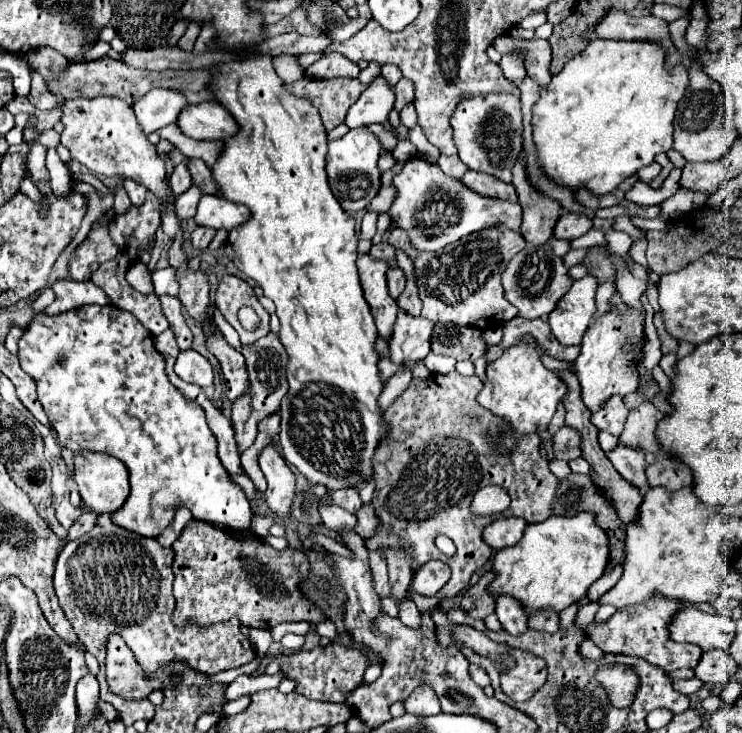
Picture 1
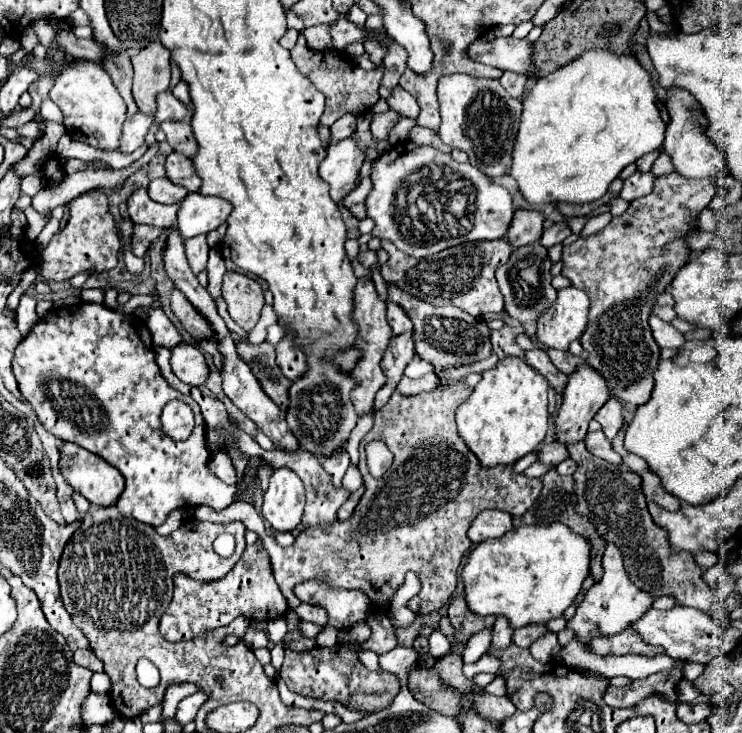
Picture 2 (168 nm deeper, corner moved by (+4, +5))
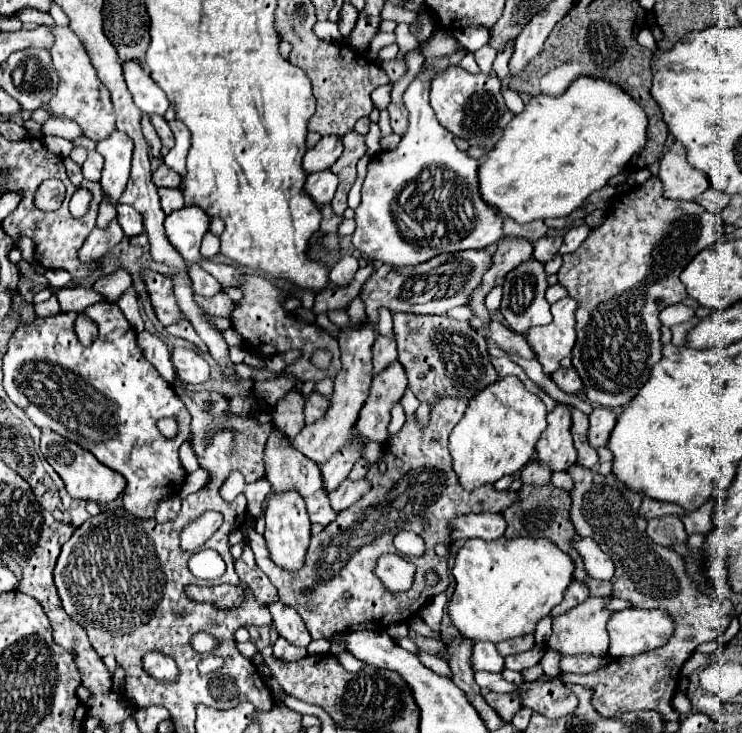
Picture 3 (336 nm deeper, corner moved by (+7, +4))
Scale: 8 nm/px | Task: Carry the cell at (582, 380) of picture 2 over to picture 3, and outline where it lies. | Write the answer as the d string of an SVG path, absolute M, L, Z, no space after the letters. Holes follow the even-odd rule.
M559 403L547 415L547 429L541 433L535 451L537 461L551 471L567 471L577 461L577 451L571 439L569 405Z

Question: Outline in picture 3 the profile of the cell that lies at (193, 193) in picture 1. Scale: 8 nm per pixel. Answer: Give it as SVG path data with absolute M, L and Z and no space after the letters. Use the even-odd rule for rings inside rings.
M117 205L117 221L119 221L125 237L143 233L143 217L129 205Z

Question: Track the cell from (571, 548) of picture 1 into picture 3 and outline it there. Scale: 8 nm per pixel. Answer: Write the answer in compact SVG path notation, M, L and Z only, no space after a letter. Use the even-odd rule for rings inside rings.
M469 539L455 555L451 569L455 591L447 613L461 637L471 641L499 643L531 635L535 625L561 603L565 589L573 581L573 569L571 557L545 539Z

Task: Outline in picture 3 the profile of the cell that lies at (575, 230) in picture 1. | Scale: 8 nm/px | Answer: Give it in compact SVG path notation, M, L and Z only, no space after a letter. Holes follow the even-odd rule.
M541 237L539 241L533 243L533 247L535 247L533 257L537 261L541 261L541 263L547 263L547 261L551 261L555 257L555 253L561 247L561 243L563 243L561 237Z

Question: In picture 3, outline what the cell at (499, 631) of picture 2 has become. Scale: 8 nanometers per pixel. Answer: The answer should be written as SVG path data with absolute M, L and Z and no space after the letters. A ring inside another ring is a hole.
M477 641L471 651L471 667L473 671L493 671L501 673L503 659L497 653L495 645L489 641Z

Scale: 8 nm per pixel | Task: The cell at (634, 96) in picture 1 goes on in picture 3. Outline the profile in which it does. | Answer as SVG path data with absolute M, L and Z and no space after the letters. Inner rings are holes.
M579 77L577 81L573 81L569 85L569 89L563 93L563 95L557 95L557 97L551 97L551 95L537 95L537 97L531 97L531 101L525 105L525 111L521 115L515 115L509 125L505 127L503 131L503 137L501 141L493 147L493 151L487 153L485 161L479 165L479 193L481 193L481 199L487 203L487 205L493 205L497 207L497 213L501 217L509 217L513 219L515 223L531 223L535 219L547 219L547 217L567 217L569 213L573 213L575 209L579 209L583 205L583 201L597 189L605 187L605 183L619 175L625 165L629 163L629 159L643 149L645 145L645 135L647 131L647 117L643 113L643 109L619 87L619 85L613 85L609 81L603 81L603 79L593 79L593 77Z

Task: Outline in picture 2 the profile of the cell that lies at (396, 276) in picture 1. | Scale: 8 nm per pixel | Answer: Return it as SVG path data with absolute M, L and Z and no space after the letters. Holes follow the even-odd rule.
M394 284L388 286L388 300L398 302L406 310L406 314L412 318L416 352L424 360L430 360L434 364L436 372L440 372L444 366L474 364L474 362L484 360L484 358L488 358L492 354L490 328L488 328L486 320L474 318L468 312L464 312L460 308L454 308L454 306L436 308L436 306L432 306L428 302L420 302L414 296L408 296L408 292L404 292L402 288L396 288Z

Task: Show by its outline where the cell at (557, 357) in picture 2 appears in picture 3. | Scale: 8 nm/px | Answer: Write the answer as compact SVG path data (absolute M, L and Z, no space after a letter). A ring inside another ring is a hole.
M573 367L571 369L557 369L551 379L565 393L577 393L583 389L583 383L581 383L581 379Z

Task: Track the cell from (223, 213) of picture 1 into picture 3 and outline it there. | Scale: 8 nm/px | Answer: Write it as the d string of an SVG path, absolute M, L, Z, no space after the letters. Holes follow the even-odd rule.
M183 207L165 217L165 233L169 243L181 253L187 263L199 263L199 247L209 229L209 215L201 207Z

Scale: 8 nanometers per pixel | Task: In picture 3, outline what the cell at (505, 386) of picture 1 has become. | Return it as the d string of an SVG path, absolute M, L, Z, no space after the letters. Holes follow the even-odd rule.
M517 377L499 379L477 393L449 437L449 453L461 487L471 491L521 471L533 459L535 443L547 427L545 415L543 401L529 393Z

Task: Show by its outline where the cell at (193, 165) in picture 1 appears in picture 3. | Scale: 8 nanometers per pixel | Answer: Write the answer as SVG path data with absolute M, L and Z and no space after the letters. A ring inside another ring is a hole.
M159 165L157 167L157 171L153 173L153 183L157 185L157 187L179 187L179 183L181 183L181 177L173 171L173 169L169 169L167 165Z

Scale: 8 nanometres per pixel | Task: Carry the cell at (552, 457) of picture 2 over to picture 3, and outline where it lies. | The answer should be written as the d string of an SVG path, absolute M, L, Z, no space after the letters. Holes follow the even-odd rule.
M531 461L527 467L523 467L521 471L521 483L529 483L529 485L547 485L551 481L551 471L545 469L541 463L537 461Z

